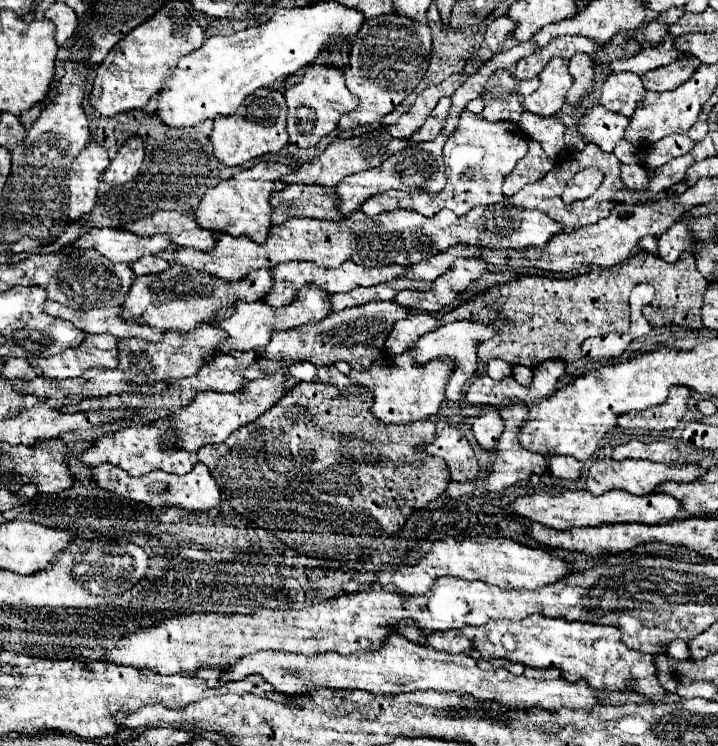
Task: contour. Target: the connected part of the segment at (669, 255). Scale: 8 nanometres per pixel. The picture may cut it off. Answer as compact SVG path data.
M675 223L659 237L659 257L675 263L675 259L679 259L679 251L691 251L691 239L687 229L681 223Z

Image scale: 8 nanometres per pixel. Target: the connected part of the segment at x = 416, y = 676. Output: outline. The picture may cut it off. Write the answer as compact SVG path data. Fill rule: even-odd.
M389 635L387 641L381 643L381 647L377 651L363 651L363 653L349 653L349 655L341 655L341 653L315 653L315 655L299 655L299 653L281 653L281 651L259 651L253 655L247 655L243 659L237 659L233 669L225 669L219 677L219 683L227 683L231 679L243 679L245 675L261 675L275 691L279 693L311 693L317 691L321 687L333 687L333 689L363 689L369 691L373 695L395 695L395 693L409 693L409 691L455 691L459 695L473 695L481 701L497 701L505 707L543 707L549 711L559 711L563 707L567 709L585 709L591 711L595 705L601 705L601 699L597 697L597 689L593 689L587 679L579 679L577 683L571 683L567 679L551 679L551 681L541 681L541 679L529 679L525 675L513 675L511 671L507 671L505 667L495 667L495 669L481 669L477 665L477 661L473 657L469 657L467 653L457 653L457 655L449 655L449 653L441 653L435 651L431 647L423 647L417 643L411 643L409 639L405 639L403 635Z

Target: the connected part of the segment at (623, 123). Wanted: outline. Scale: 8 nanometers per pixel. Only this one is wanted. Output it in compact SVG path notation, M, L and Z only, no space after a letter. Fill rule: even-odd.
M603 105L589 107L577 123L577 131L583 135L585 143L595 143L603 151L613 151L617 141L621 141L623 131L629 125L629 117L607 111Z

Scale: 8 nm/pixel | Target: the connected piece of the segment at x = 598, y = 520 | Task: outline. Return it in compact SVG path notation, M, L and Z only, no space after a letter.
M535 489L529 495L517 497L509 503L507 511L511 515L527 517L551 529L573 529L573 527L597 527L597 525L613 525L613 523L645 523L645 525L659 525L669 523L679 511L679 501L671 495L651 493L651 495L631 495L627 491L607 491L605 495L593 497L587 491L563 491L551 493Z

